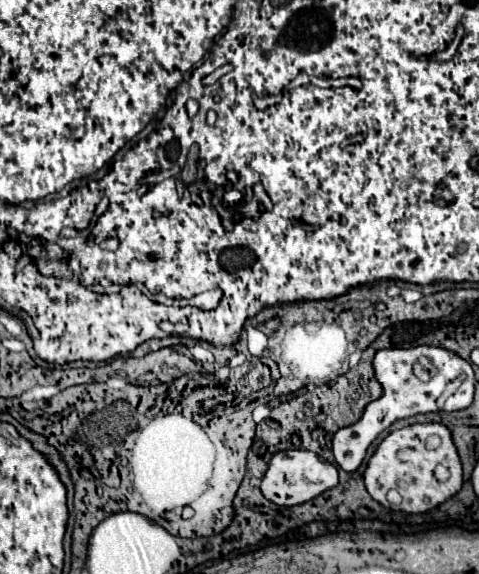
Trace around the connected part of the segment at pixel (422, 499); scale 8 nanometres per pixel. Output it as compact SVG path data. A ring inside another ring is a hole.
M414 423L402 429L392 431L372 453L368 459L366 471L364 471L364 483L372 499L382 503L388 509L404 511L404 513L424 513L440 505L442 501L454 497L462 487L462 463L452 439L452 431L442 423ZM436 435L440 445L428 447L428 439ZM444 465L450 471L450 477L446 481L438 481L434 477L434 467ZM388 487L396 487L402 495L400 505L392 505L386 501Z

